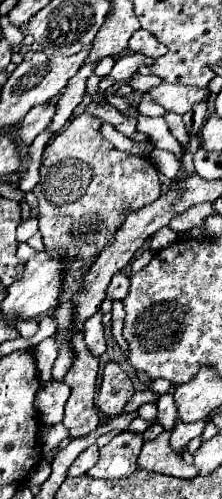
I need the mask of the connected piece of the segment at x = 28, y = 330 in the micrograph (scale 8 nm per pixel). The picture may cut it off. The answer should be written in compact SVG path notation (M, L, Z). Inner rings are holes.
M16 321L16 329L24 339L30 339L38 331L38 323L36 321Z

